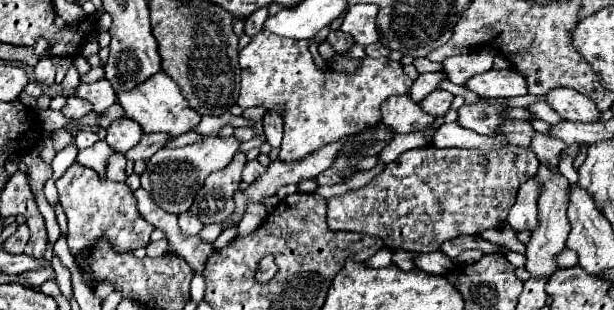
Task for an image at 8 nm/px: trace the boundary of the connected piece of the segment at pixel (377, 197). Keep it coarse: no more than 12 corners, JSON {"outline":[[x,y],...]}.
{"outline":[[529,147],[401,153],[327,225],[431,253],[505,223]]}

